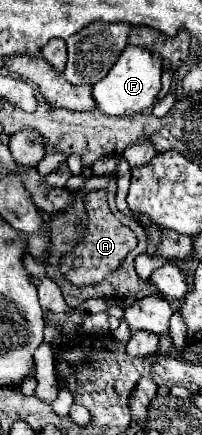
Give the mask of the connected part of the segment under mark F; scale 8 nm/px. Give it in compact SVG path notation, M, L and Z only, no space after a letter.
M126 46L118 62L112 66L106 78L94 84L94 100L100 112L106 116L132 116L150 108L156 102L160 92L162 78L162 60L156 52L150 52L142 46Z

